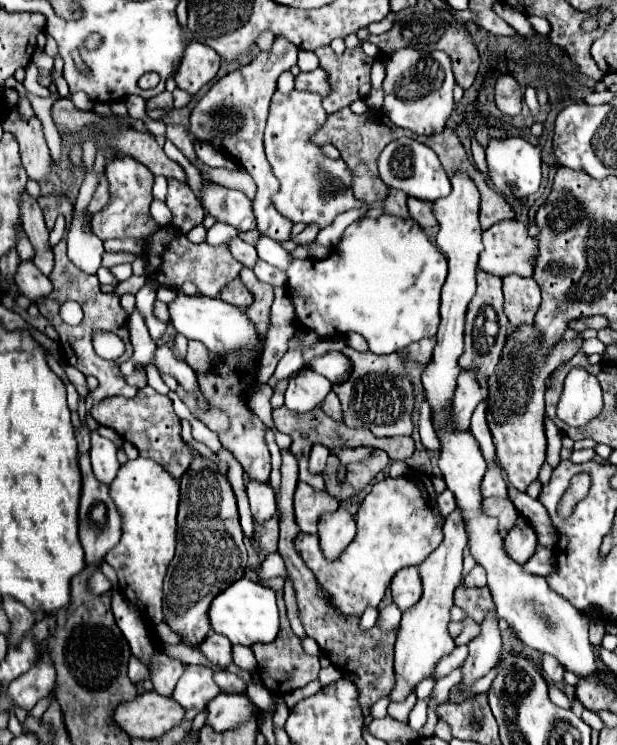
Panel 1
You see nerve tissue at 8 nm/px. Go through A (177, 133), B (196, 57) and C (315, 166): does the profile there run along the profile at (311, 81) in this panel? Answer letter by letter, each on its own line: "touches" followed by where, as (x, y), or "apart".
A: apart
B: apart
C: touches (309, 91)

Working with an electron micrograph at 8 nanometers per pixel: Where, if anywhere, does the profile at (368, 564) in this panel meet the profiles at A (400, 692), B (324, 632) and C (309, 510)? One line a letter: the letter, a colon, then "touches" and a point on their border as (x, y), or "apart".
A: touches (436, 547)
B: touches (318, 583)
C: touches (308, 533)

